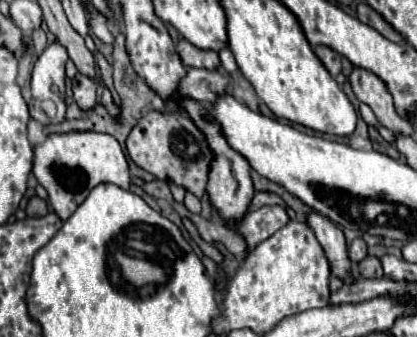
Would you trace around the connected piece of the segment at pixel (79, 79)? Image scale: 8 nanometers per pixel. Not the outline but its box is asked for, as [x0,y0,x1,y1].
[71,72,97,110]

